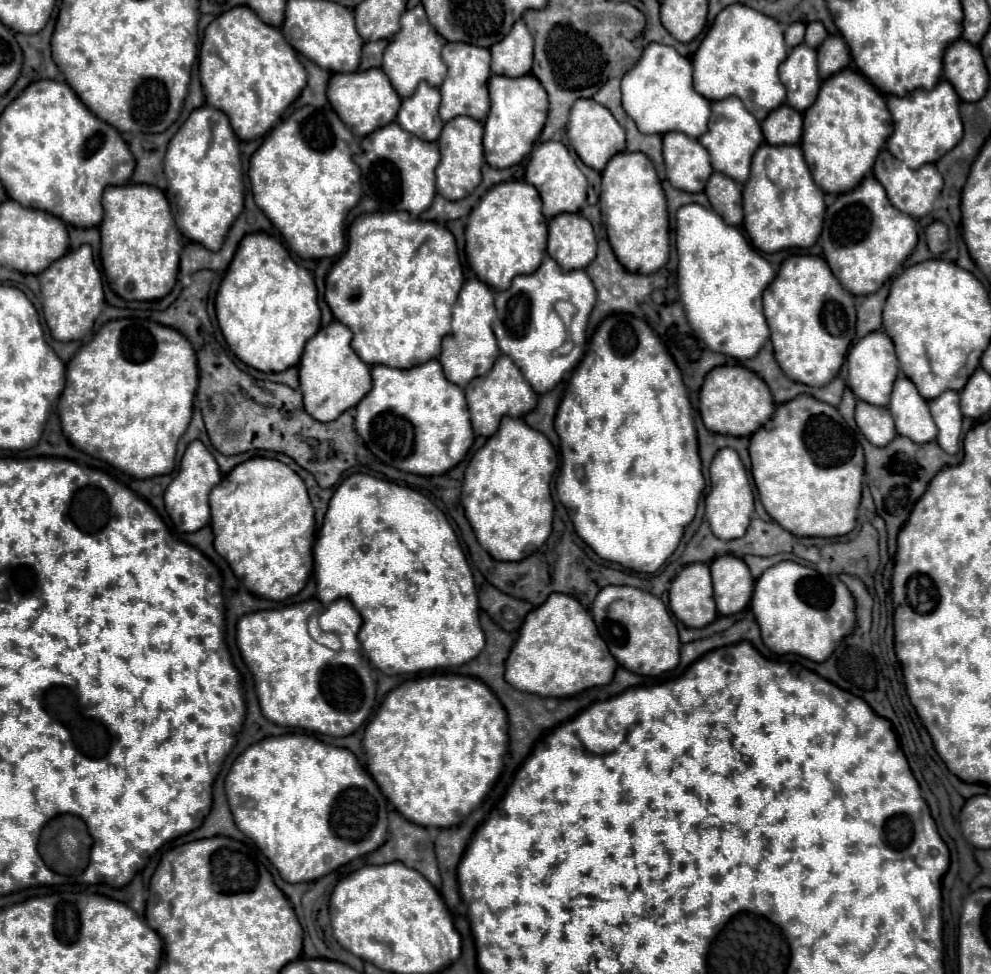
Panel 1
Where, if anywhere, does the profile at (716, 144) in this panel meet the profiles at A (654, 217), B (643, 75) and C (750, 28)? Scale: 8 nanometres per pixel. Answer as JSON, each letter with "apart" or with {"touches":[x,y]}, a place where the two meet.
{"A":"apart","B":{"touches":[707,122]},"C":{"touches":[741,103]}}

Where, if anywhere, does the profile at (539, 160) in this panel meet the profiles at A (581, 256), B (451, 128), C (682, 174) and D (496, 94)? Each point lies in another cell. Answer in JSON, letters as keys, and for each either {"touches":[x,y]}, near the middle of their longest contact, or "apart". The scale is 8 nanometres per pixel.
{"A":{"touches":[562,213]},"B":"apart","C":"apart","D":{"touches":[530,151]}}

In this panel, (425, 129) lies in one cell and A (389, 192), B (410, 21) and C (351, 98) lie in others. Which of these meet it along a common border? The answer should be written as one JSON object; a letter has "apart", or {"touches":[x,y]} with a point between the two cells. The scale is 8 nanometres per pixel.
{"A":{"touches":[413,133]},"B":{"touches":[417,86]},"C":{"touches":[398,109]}}

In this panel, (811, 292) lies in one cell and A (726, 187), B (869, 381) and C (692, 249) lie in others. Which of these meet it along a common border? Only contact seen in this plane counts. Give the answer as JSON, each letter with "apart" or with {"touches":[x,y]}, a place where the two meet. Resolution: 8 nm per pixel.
{"A":"apart","B":{"touches":[846,353]},"C":{"touches":[771,280]}}

